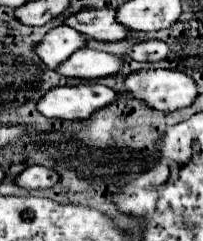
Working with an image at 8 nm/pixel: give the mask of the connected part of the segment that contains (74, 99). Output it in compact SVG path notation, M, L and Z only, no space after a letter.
M79 84L49 90L37 104L37 110L47 118L85 120L95 110L117 100L117 92L101 84Z

